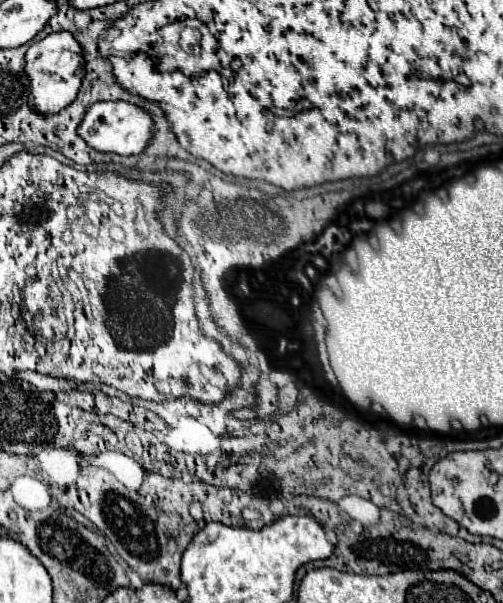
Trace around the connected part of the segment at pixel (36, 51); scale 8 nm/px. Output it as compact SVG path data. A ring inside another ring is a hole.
M70 31L50 33L42 41L36 41L28 49L28 53L26 53L26 73L28 73L30 83L32 83L30 105L34 105L34 109L44 113L44 115L58 113L76 99L78 89L80 89L80 85L86 77L84 51Z

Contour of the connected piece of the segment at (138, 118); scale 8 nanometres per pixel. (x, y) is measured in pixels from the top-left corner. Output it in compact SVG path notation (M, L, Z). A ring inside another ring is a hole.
M108 101L94 103L86 115L82 125L78 127L80 137L98 151L118 153L118 155L140 155L152 141L154 121L144 107L138 107L128 101Z

